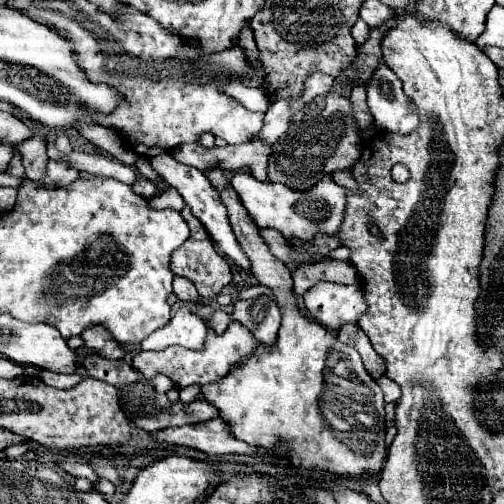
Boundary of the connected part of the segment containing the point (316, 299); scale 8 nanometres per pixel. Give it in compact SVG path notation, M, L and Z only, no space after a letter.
M320 281L306 293L308 313L330 329L342 323L358 323L366 313L364 293L358 285L338 285Z

